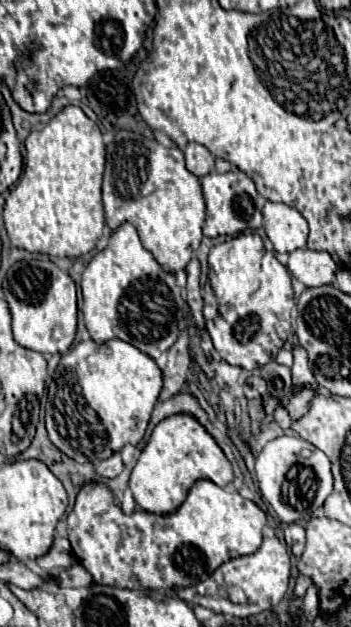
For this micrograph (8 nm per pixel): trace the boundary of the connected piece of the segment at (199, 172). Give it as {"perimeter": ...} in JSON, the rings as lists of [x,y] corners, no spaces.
{"perimeter":[[[190,142],[184,148],[184,156],[186,156],[186,168],[198,178],[206,176],[214,168],[214,156],[202,144]]]}

